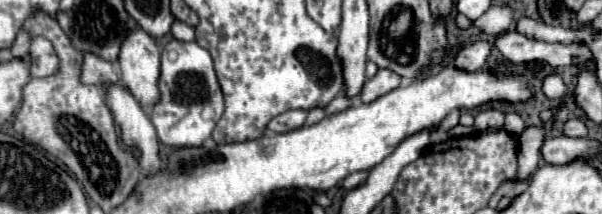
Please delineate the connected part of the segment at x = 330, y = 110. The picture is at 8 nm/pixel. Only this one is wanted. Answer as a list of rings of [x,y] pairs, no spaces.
[[[337,95],[337,97],[335,97],[335,99],[325,107],[325,115],[335,115],[335,113],[347,109],[349,105],[351,105],[349,97],[345,97],[345,95]]]

